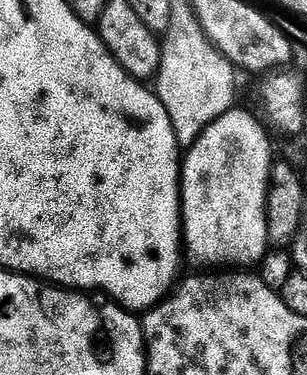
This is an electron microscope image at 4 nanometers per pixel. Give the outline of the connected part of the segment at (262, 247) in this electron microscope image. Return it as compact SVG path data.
M240 106L233 107L232 111L222 114L206 131L196 139L196 145L187 149L182 160L182 240L192 251L196 260L204 264L220 264L216 266L256 266L264 259L269 251L268 243L268 190L272 183L272 144L268 141L268 132L248 112L243 112Z

